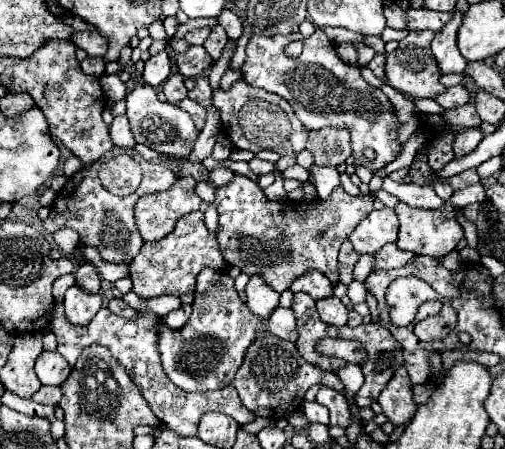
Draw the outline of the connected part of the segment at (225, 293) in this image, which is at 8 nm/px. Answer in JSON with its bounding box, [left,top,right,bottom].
[158,269,296,393]

